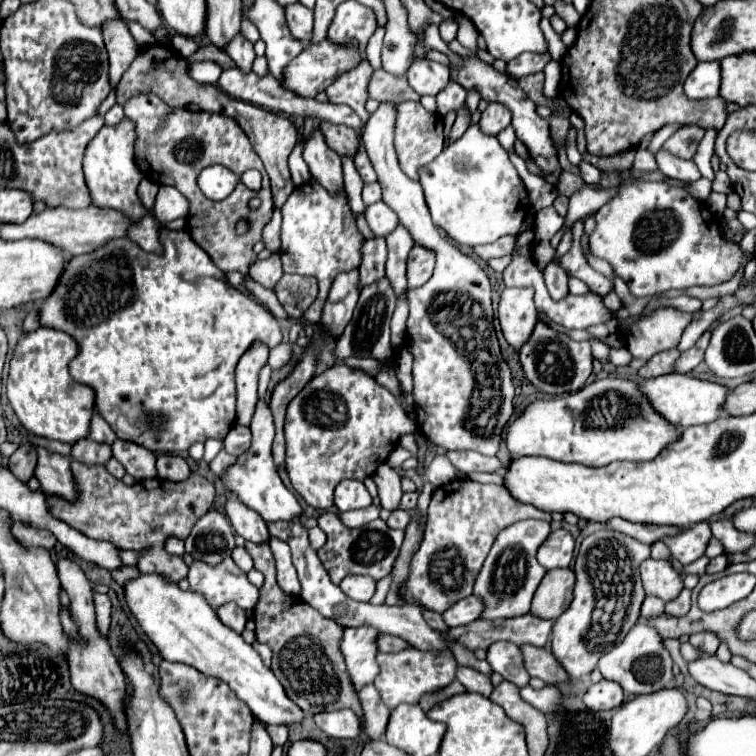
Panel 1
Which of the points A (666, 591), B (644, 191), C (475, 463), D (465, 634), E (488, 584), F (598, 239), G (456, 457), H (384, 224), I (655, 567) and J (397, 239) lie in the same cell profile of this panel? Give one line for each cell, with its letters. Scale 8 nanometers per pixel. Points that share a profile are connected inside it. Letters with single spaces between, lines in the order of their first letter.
A I
B F
C G
D
E
H
J

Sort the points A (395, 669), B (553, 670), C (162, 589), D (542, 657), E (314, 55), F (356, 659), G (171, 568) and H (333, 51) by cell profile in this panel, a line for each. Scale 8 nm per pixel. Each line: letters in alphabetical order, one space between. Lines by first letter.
A
B D
C
E H
F
G

